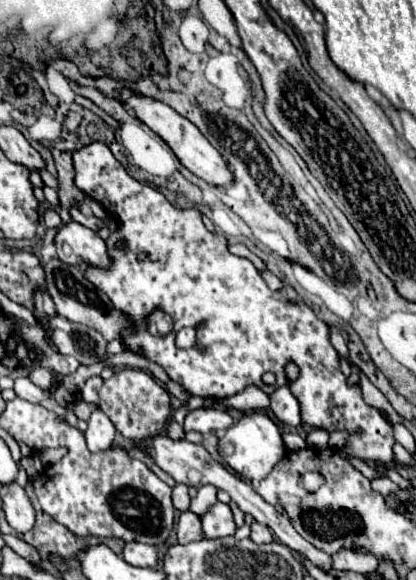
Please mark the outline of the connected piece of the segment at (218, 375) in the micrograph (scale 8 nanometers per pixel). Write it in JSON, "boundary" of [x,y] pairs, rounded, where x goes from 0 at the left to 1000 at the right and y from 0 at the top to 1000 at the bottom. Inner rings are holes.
{"boundary":[[[224,245],[180,262],[180,297],[185,324],[200,328],[214,341],[243,348],[248,359],[286,383],[286,397],[267,400],[257,414],[257,428],[272,441],[267,462],[214,462],[204,476],[262,510],[262,517],[276,524],[276,531],[286,531],[286,538],[296,538],[329,562],[334,572],[325,579],[300,583],[300,600],[392,631],[411,655],[430,659],[459,683],[483,686],[550,686],[589,672],[594,666],[618,666],[637,679],[651,679],[647,666],[627,659],[627,648],[637,641],[656,641],[666,648],[666,662],[656,669],[671,669],[685,662],[680,631],[685,624],[704,621],[724,634],[724,648],[709,659],[700,659],[695,669],[704,683],[719,690],[728,731],[748,738],[776,738],[786,745],[829,741],[834,759],[825,766],[825,779],[834,790],[911,803],[930,803],[945,797],[950,755],[940,728],[916,714],[911,703],[892,703],[887,697],[877,697],[863,666],[844,666],[834,659],[834,648],[820,641],[815,610],[791,586],[791,559],[762,548],[762,541],[719,514],[719,507],[695,490],[680,490],[680,497],[666,503],[647,500],[637,483],[623,476],[623,466],[599,448],[570,445],[546,434],[541,407],[512,403],[488,390],[483,366],[474,359],[421,359],[368,321],[325,314],[248,245]],[[286,417],[296,417],[300,428],[281,428]],[[334,434],[353,434],[358,441],[344,452],[334,452]],[[377,528],[401,531],[401,538],[411,538],[421,552],[416,572],[397,583],[373,583],[344,569],[349,545],[368,538]],[[450,562],[474,569],[474,597],[435,603],[421,593],[421,579],[435,566]]]}

